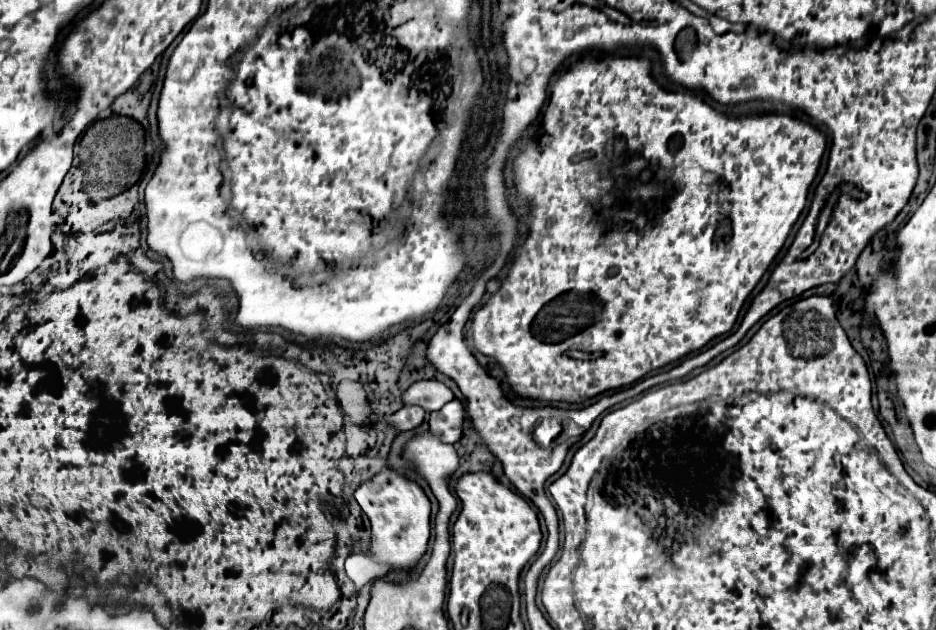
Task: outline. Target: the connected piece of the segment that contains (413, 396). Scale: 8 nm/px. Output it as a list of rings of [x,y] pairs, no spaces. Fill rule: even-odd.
[[[434,379],[418,381],[418,383],[410,385],[402,395],[404,405],[420,405],[426,413],[440,411],[452,399],[454,399],[452,391],[444,383],[434,381]]]

